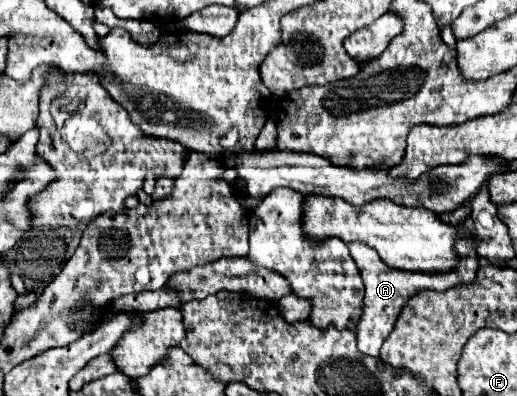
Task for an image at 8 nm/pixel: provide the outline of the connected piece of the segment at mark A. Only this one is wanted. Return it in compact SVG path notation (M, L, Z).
M460 240L460 244L456 244L456 252L460 252L460 264L456 264L456 268L452 268L452 272L446 272L444 276L424 276L424 272L400 272L396 268L388 268L370 246L360 242L348 244L348 248L364 280L364 308L356 332L358 332L358 348L368 356L378 356L380 346L392 332L396 316L400 314L400 308L404 308L404 302L408 302L408 296L416 296L416 292L420 290L448 290L462 282L476 280L478 256L474 248L468 244L468 240Z

